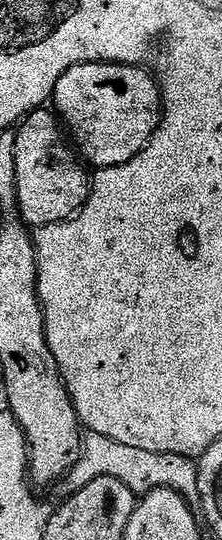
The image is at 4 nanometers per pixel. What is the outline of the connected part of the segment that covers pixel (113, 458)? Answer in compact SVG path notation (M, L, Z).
M87 433L82 458L66 475L64 486L67 486L67 491L73 492L84 488L100 476L112 476L112 480L128 484L135 496L168 488L175 490L187 500L198 498L198 462L195 459L188 456L172 456L172 452L147 452L141 448L132 448L129 444L120 444L116 440L108 440L108 436Z

